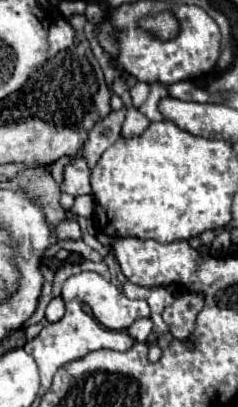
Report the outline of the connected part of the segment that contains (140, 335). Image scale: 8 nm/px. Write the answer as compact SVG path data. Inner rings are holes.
M141 317L141 319L137 319L137 321L135 321L127 331L129 331L129 335L131 335L135 341L145 343L147 335L151 333L151 327L153 327L151 319L149 319L149 317Z

